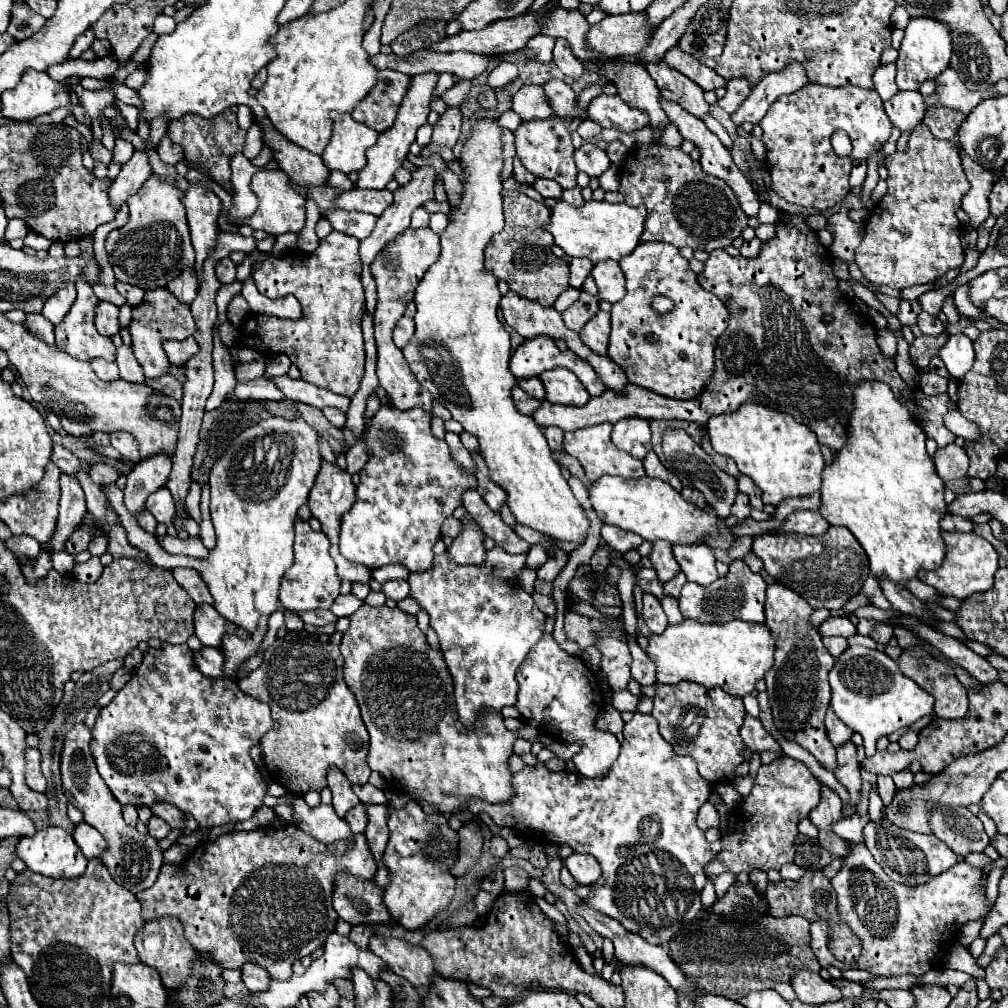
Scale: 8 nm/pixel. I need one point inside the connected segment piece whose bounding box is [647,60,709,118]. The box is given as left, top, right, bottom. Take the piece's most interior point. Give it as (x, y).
(674, 86)

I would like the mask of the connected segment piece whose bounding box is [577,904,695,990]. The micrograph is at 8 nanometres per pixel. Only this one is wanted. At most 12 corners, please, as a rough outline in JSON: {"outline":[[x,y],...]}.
{"outline":[[577,906],[599,936],[609,938],[623,964],[659,972],[675,990],[693,990],[693,980],[665,948],[645,942],[617,920]]}

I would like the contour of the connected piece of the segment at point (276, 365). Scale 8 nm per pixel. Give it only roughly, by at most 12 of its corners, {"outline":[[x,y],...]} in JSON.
{"outline":[[285,354],[267,357],[265,373],[273,377],[288,373],[291,360]]}

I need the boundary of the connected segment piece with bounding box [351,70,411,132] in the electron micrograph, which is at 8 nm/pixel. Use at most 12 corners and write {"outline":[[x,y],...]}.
{"outline":[[379,70],[351,116],[383,132],[393,126],[409,76]]}

